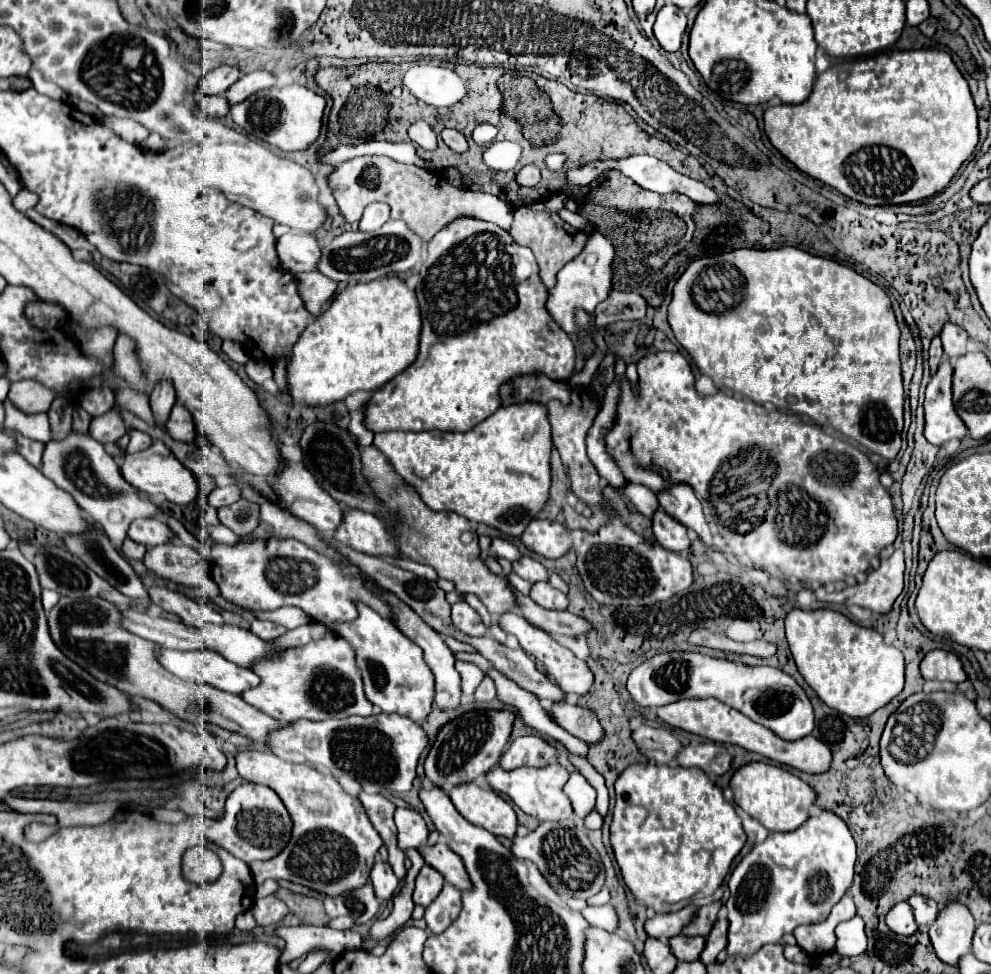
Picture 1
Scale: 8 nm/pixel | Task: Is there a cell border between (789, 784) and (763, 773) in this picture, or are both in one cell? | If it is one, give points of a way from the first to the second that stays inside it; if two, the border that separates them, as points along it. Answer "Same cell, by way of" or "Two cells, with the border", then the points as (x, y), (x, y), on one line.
Same cell, by way of (778, 779), (763, 780)

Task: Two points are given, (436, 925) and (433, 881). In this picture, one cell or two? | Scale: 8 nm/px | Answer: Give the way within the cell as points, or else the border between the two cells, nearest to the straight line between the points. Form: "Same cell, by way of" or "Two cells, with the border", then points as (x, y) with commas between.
Two cells, with the border (424, 907), (429, 906), (437, 898), (446, 881)

